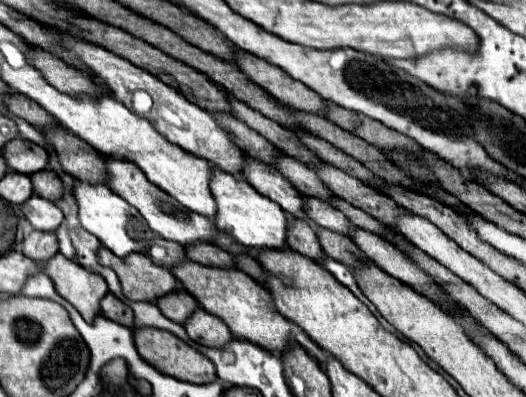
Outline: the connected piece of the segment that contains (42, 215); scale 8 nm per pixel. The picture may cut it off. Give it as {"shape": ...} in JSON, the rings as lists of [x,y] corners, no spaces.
{"shape":[[[32,195],[26,203],[22,203],[22,213],[38,231],[56,231],[64,219],[62,211],[52,201],[38,195]]]}

